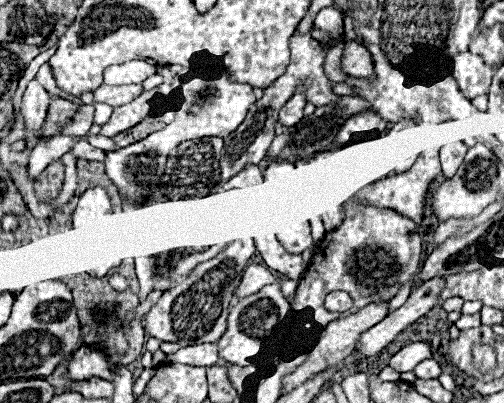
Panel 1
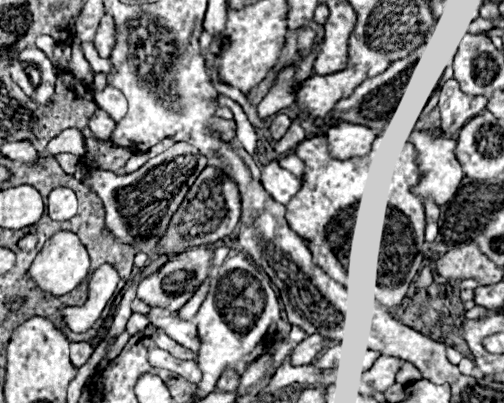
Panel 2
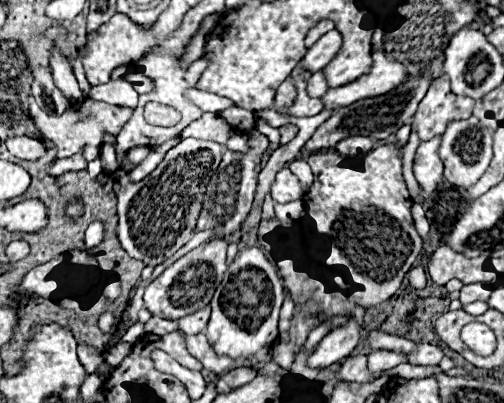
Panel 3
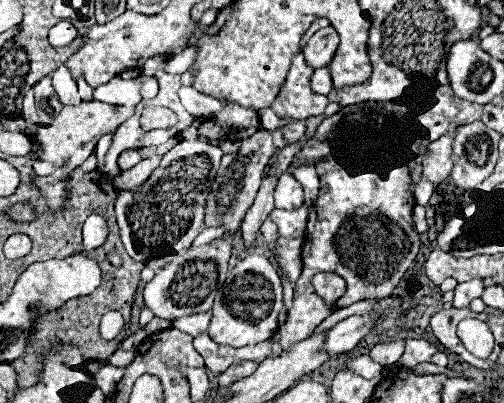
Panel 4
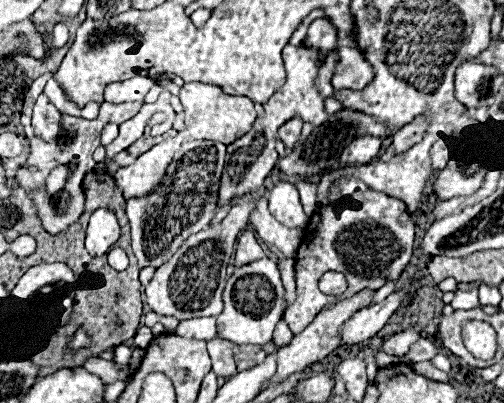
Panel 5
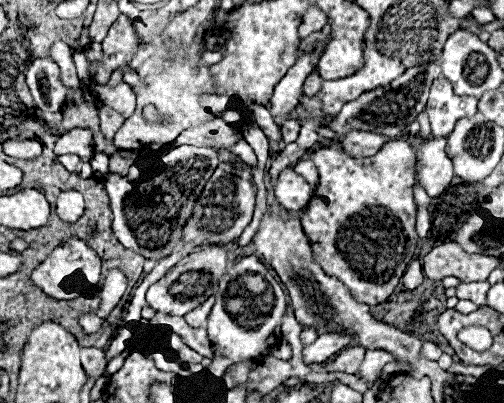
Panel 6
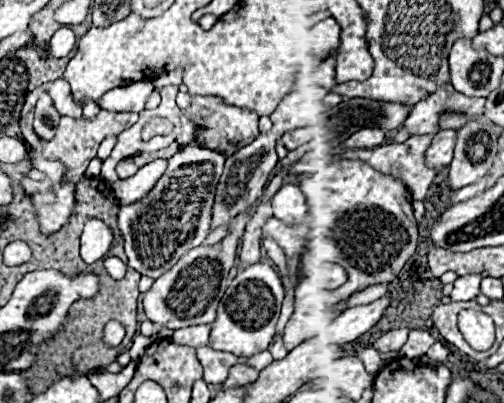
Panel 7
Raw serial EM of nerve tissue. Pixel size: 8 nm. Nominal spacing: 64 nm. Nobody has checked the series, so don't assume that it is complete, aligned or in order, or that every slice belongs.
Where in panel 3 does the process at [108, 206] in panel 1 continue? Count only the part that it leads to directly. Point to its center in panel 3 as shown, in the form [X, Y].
[95, 234]

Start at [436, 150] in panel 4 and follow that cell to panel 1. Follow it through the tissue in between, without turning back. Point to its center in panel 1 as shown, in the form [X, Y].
[454, 150]

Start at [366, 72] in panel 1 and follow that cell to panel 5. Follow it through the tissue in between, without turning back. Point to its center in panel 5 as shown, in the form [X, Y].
[239, 47]

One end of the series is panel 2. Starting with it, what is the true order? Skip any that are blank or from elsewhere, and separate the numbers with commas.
2, 6, 3, 4, 7, 5, 1

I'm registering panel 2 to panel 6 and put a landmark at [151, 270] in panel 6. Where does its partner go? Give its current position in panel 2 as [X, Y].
[142, 267]

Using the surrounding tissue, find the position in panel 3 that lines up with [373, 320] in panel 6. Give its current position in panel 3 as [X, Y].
[375, 322]

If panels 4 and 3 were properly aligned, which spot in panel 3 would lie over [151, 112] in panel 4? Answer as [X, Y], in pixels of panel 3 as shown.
[154, 109]

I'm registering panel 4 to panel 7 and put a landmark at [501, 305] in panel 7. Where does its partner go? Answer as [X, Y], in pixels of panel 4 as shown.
[501, 313]

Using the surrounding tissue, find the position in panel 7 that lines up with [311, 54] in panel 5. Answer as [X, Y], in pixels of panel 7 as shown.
[316, 52]

